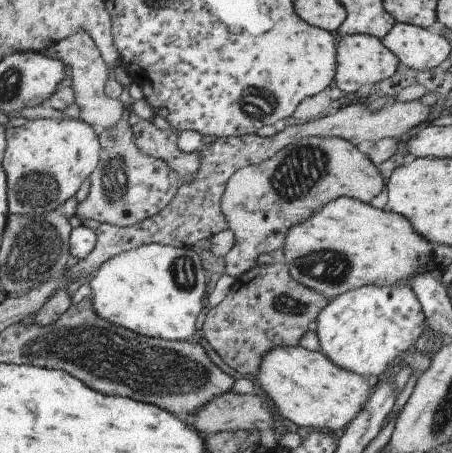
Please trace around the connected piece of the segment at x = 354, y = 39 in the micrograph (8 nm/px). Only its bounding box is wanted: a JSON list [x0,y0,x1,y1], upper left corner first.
[335,33,400,94]

